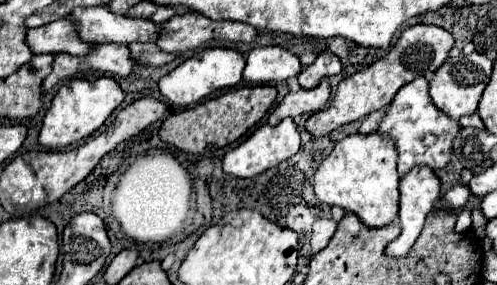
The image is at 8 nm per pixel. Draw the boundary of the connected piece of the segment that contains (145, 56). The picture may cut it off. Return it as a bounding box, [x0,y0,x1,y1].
[129,43,179,67]

